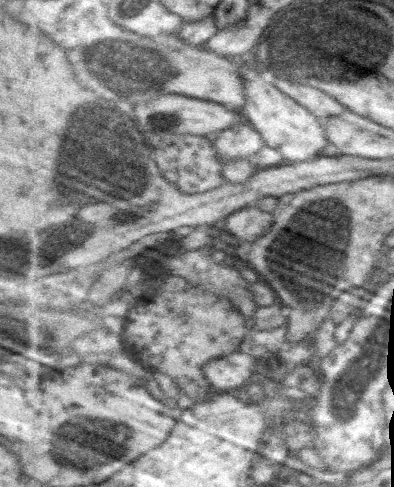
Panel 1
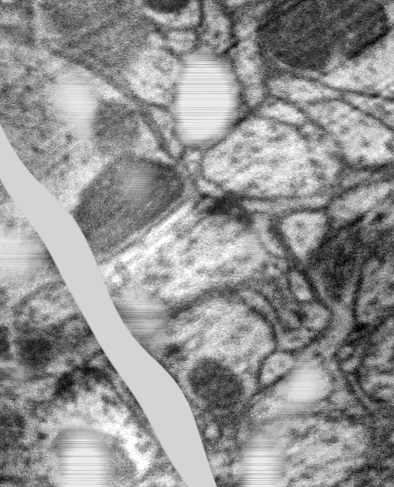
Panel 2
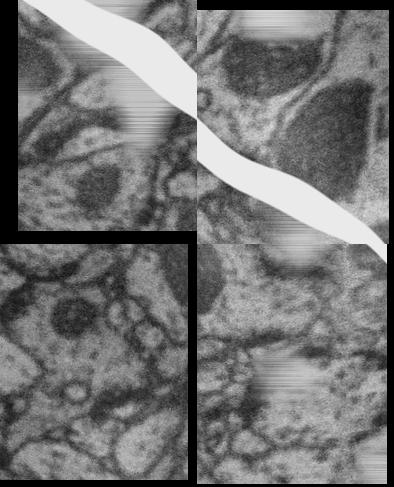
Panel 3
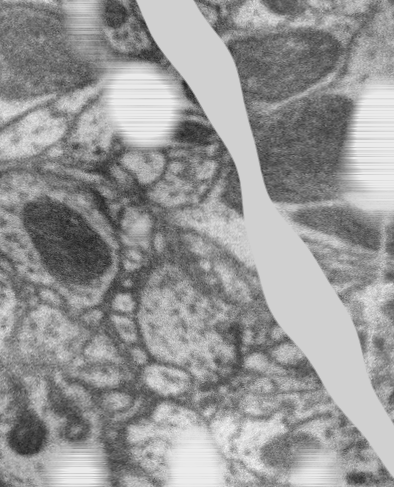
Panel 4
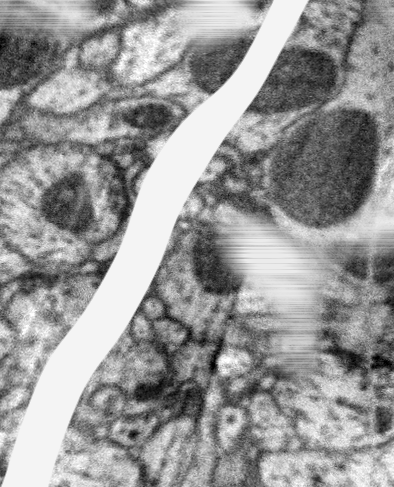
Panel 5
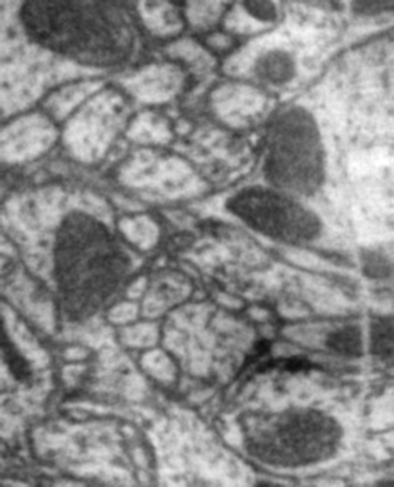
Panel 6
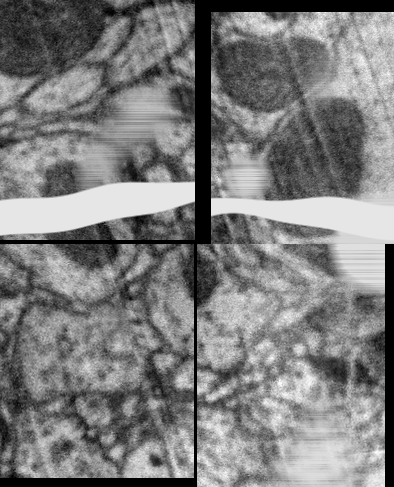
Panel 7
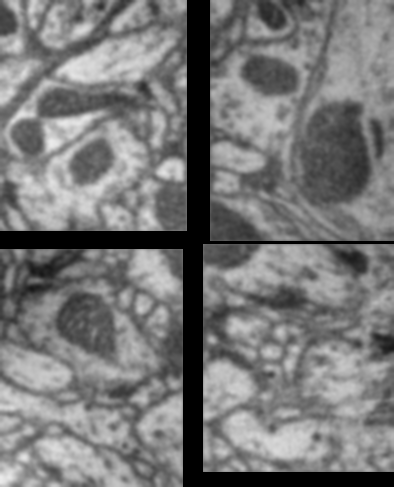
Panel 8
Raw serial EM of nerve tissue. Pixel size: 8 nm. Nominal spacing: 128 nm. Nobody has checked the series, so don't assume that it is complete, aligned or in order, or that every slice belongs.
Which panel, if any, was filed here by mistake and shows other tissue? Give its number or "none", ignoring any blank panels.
none

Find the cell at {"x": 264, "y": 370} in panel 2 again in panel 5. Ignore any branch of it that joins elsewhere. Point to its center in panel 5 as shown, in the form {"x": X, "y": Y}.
{"x": 234, "y": 361}

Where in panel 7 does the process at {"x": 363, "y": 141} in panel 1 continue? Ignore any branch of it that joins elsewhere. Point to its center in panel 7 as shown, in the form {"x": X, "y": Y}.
{"x": 58, "y": 94}

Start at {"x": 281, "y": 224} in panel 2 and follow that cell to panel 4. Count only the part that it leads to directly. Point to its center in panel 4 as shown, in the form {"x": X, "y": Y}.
{"x": 136, "y": 220}

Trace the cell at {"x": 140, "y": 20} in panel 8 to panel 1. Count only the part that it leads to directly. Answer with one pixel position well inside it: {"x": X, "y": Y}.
{"x": 319, "y": 105}

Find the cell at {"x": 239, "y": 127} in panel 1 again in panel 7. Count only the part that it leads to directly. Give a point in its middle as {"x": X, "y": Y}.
{"x": 168, "y": 138}

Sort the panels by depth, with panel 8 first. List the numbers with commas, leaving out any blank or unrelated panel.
8, 3, 5, 7, 4, 1, 6, 2

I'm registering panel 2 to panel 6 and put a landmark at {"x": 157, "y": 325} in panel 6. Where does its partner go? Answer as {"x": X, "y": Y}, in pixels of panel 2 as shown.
{"x": 276, "y": 325}

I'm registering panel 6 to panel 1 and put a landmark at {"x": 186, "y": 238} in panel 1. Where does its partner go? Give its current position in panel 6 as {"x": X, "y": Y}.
{"x": 217, "y": 239}

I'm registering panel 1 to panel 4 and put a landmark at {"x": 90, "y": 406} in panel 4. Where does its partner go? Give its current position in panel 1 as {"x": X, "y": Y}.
{"x": 285, "y": 395}

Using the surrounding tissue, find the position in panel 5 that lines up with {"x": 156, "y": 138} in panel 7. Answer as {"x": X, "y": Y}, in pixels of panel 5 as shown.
{"x": 138, "y": 154}

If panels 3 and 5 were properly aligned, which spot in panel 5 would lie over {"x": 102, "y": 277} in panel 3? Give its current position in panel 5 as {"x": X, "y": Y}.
{"x": 100, "y": 260}

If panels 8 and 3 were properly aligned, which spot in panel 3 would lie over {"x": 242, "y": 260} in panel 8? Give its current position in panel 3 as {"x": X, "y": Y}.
{"x": 215, "y": 304}

